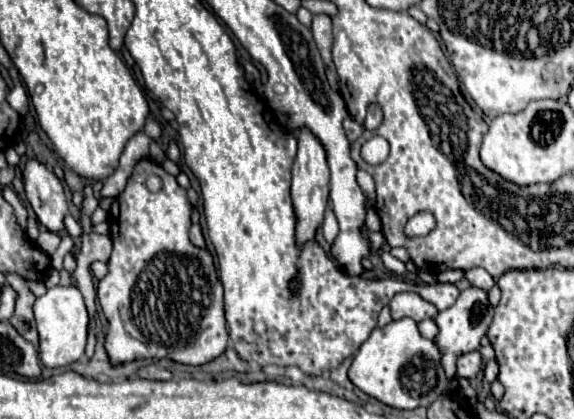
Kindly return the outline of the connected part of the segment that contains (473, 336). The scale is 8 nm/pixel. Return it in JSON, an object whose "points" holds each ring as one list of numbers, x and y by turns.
{"points":[[469,286,467,290,463,290,457,298,457,302,439,312,437,318,435,318,435,324,439,328,439,334,435,336,435,344,441,352,441,364,443,364,443,370,447,374,447,378,455,378,457,376,457,368,455,368,455,362,461,354,467,354,467,352,473,352,479,348,479,340,481,336,487,332,491,320,493,320,493,308,489,304,489,298,487,298,487,292,479,290,479,288,473,288]]}

